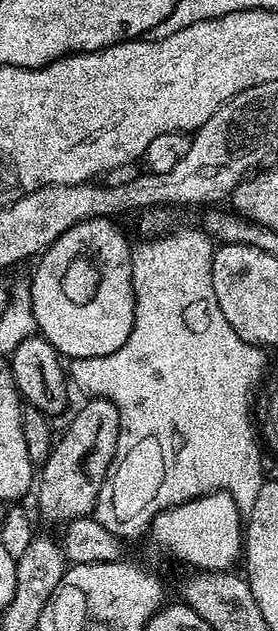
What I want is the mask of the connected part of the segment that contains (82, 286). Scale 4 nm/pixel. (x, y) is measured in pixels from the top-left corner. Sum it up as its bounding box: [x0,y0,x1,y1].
[28,218,134,359]

